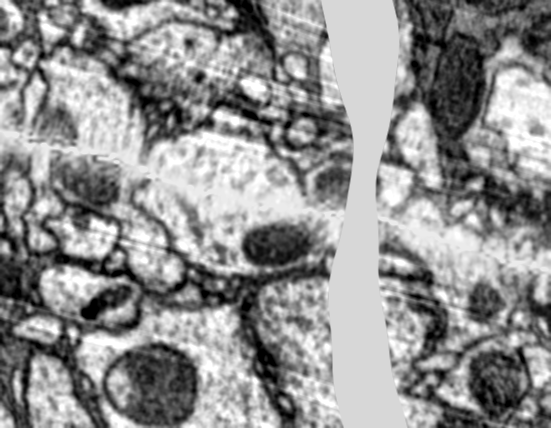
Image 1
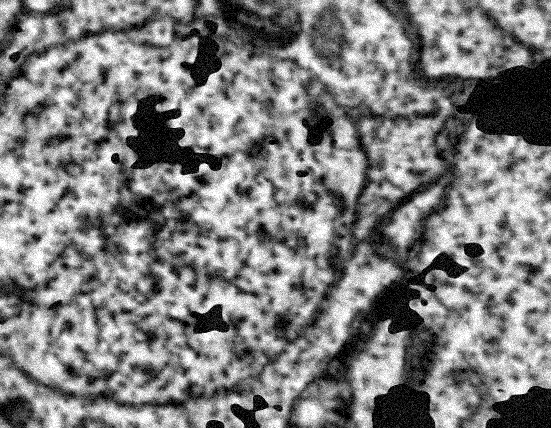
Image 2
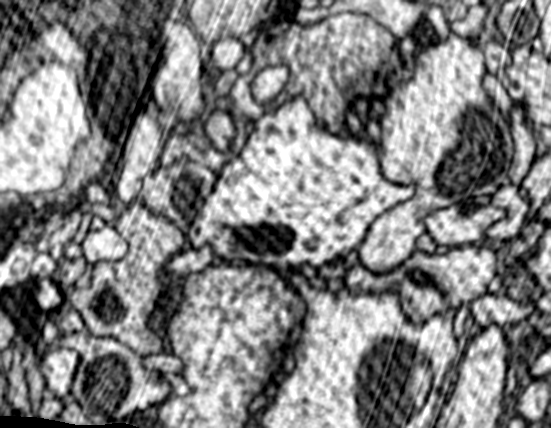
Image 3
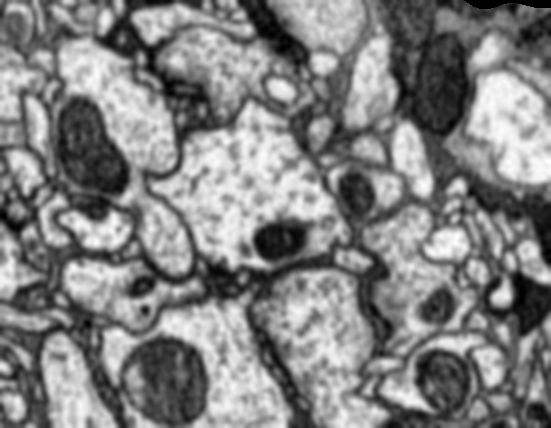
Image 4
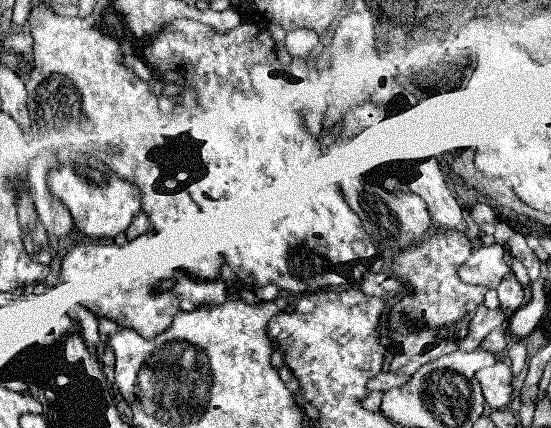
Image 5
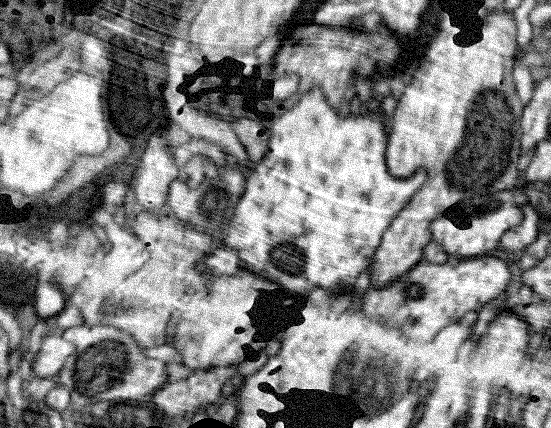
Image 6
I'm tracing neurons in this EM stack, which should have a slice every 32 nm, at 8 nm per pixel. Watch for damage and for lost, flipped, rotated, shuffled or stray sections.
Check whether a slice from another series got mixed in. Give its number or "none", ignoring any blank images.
2

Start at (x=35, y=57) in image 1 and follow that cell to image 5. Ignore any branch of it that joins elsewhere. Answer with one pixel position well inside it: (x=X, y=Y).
(x=22, y=42)

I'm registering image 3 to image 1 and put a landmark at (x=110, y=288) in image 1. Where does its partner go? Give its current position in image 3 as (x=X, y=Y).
(x=427, y=270)

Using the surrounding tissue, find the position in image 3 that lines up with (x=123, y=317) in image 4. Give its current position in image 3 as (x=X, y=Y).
(x=431, y=308)

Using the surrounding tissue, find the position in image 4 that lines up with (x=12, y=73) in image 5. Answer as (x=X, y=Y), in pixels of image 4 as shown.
(x=34, y=94)

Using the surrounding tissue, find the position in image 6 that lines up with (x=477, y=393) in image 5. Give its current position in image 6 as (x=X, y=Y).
(x=65, y=364)

